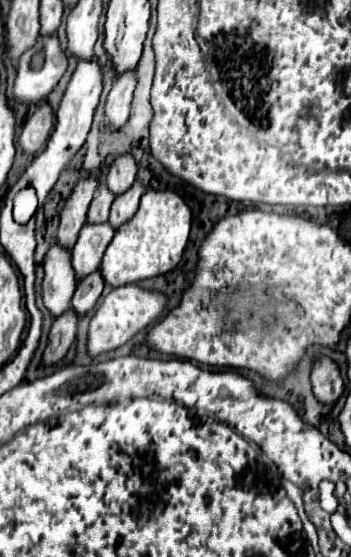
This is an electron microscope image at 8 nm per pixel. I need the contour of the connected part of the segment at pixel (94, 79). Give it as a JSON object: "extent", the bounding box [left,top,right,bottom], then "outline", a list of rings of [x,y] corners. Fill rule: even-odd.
{"extent":[19,61,103,187],"outline":[[[97,61],[79,63],[73,77],[71,77],[71,81],[69,81],[69,85],[67,85],[63,101],[59,105],[57,125],[55,125],[53,135],[47,141],[45,151],[33,159],[33,163],[25,169],[25,173],[21,175],[19,181],[47,181],[47,187],[53,187],[57,183],[59,175],[65,171],[69,161],[75,157],[75,153],[83,147],[83,143],[87,139],[87,133],[91,129],[93,113],[95,113],[95,107],[99,103],[101,91],[103,91],[103,83],[101,83],[99,63]]]}

